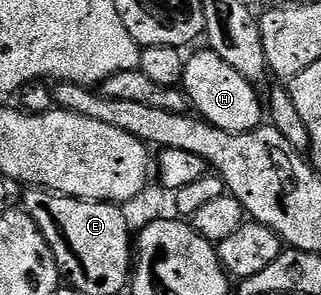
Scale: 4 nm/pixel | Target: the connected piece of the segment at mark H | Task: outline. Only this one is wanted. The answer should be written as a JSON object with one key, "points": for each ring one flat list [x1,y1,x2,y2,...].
{"points":[[202,48,198,54,190,53,186,57,183,89,189,95,192,109,223,132,251,132,262,125,263,102,262,99,261,102,257,99,257,94,253,91,256,90,254,83,239,76,239,72,231,68,231,64,219,60,219,56,213,50]]}

